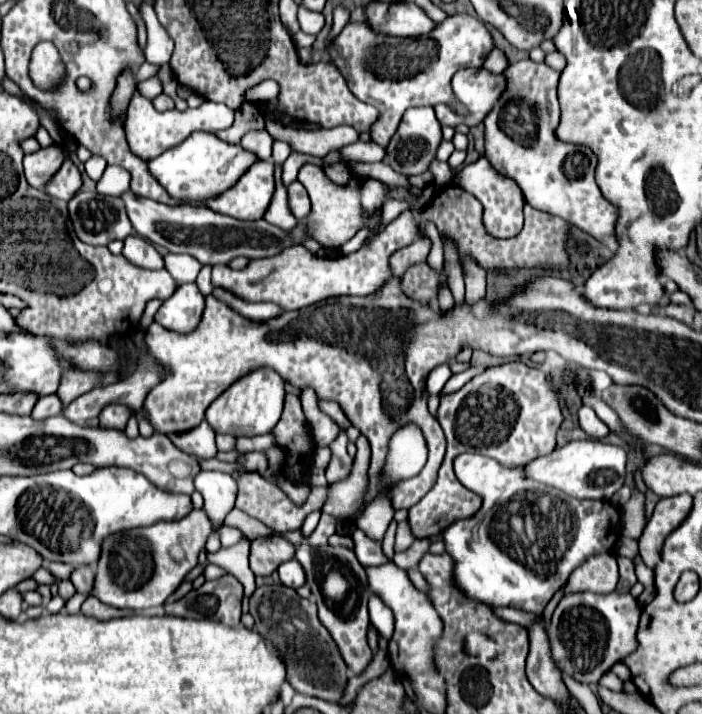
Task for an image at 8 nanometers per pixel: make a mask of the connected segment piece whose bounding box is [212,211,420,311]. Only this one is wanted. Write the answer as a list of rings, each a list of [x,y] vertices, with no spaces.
[[[404,211],[380,235],[370,239],[370,243],[356,253],[342,255],[336,259],[320,259],[302,245],[286,247],[282,253],[274,257],[250,261],[248,267],[242,271],[234,271],[230,267],[214,267],[212,283],[214,287],[228,289],[246,301],[272,301],[286,311],[310,307],[328,297],[340,297],[340,295],[364,297],[380,291],[392,279],[390,255],[410,245],[418,235],[420,227],[418,223],[414,223],[414,215]]]

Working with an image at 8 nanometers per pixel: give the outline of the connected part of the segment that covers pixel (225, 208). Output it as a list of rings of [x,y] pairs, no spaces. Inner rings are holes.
[[[258,161],[240,177],[236,187],[210,201],[210,209],[246,221],[262,219],[274,189],[274,165],[270,161]]]

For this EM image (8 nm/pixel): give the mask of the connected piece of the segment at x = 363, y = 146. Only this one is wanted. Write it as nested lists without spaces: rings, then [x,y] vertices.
[[[356,141],[352,145],[342,147],[340,153],[346,161],[384,161],[386,159],[386,149],[372,141]]]

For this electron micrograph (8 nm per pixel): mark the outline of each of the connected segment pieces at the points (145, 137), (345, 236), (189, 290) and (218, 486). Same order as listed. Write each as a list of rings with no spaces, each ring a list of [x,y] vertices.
[[[134,93],[128,105],[128,119],[126,119],[126,141],[130,151],[134,151],[136,157],[150,161],[154,159],[158,153],[164,153],[166,149],[182,143],[192,131],[220,131],[220,129],[228,129],[234,123],[234,111],[230,111],[226,105],[220,103],[202,103],[198,109],[188,109],[184,113],[180,113],[178,109],[172,111],[156,111],[152,101],[146,99],[140,93]]]
[[[304,163],[298,175],[298,181],[306,187],[306,191],[312,191],[312,211],[308,217],[302,219],[304,227],[306,227],[306,235],[314,241],[318,241],[324,249],[332,249],[338,251],[346,241],[350,241],[354,237],[354,233],[368,223],[370,231],[376,229],[378,219],[380,219],[380,211],[368,219],[362,221],[362,205],[360,205],[360,191],[352,189],[352,187],[338,187],[332,181],[328,181],[328,177],[324,175],[322,167],[312,165],[312,163]]]
[[[196,283],[180,285],[172,297],[168,297],[156,313],[156,321],[178,333],[190,333],[204,311],[204,295],[198,291]]]
[[[200,471],[194,479],[194,487],[204,497],[204,511],[214,523],[214,531],[206,541],[206,551],[214,553],[220,549],[218,529],[222,527],[226,513],[234,507],[238,487],[228,473],[220,471]]]

